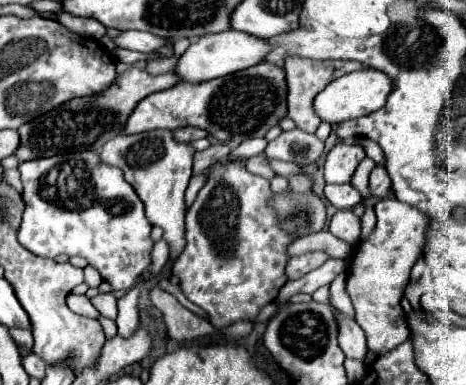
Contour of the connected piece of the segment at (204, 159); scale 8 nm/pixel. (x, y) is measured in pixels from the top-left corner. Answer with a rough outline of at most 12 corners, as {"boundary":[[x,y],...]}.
{"boundary":[[213,144],[203,152],[195,152],[193,174],[203,172],[217,160],[227,158],[231,146]]}

